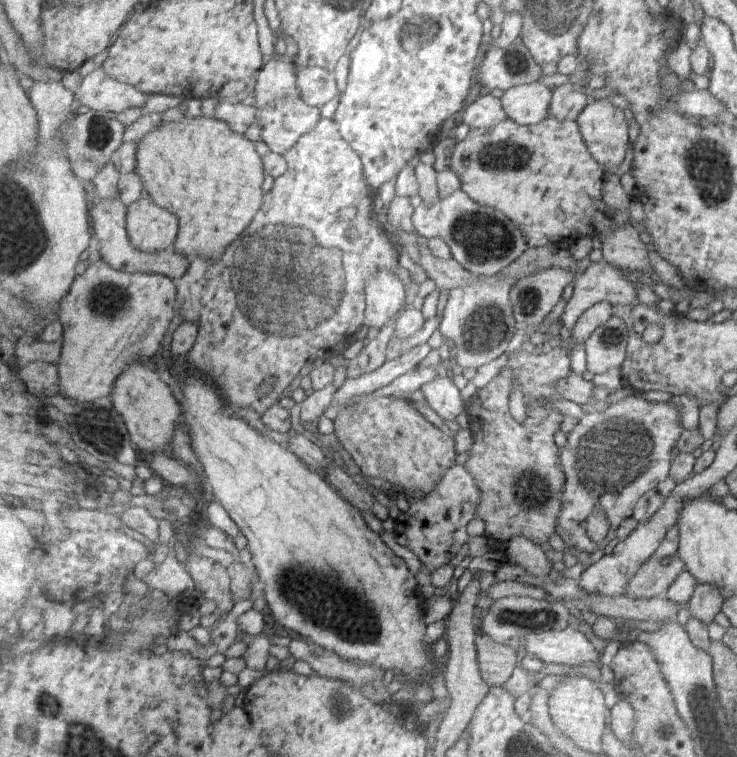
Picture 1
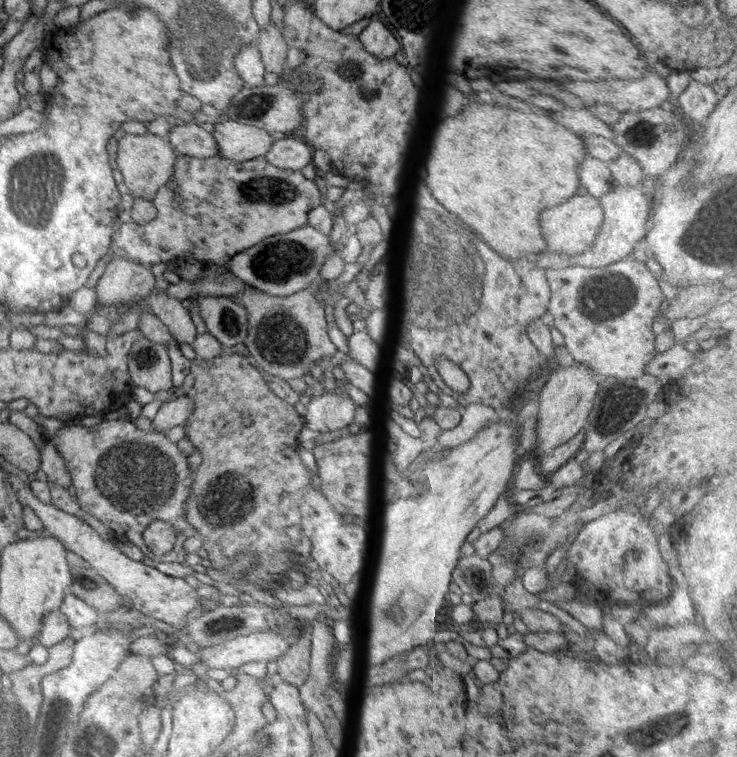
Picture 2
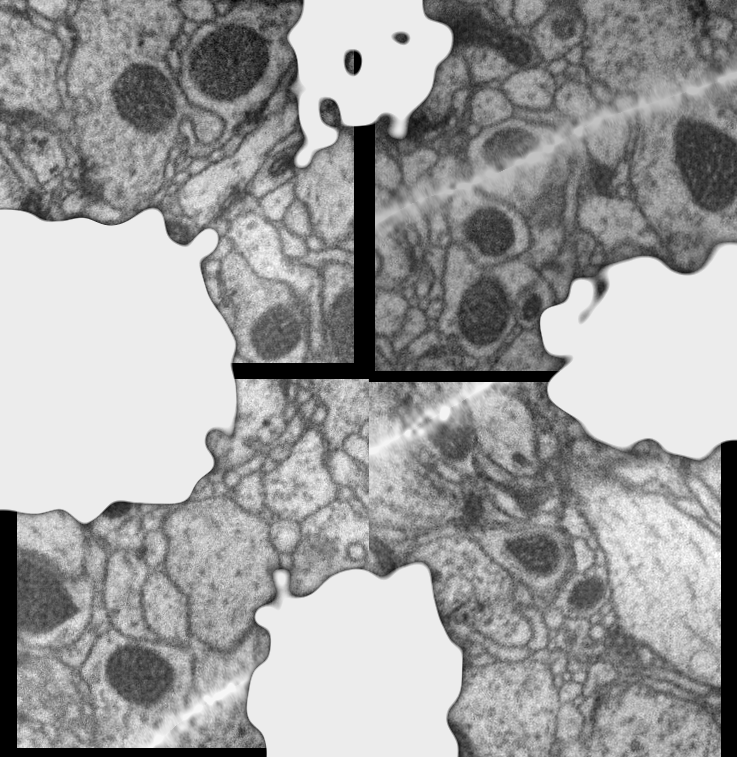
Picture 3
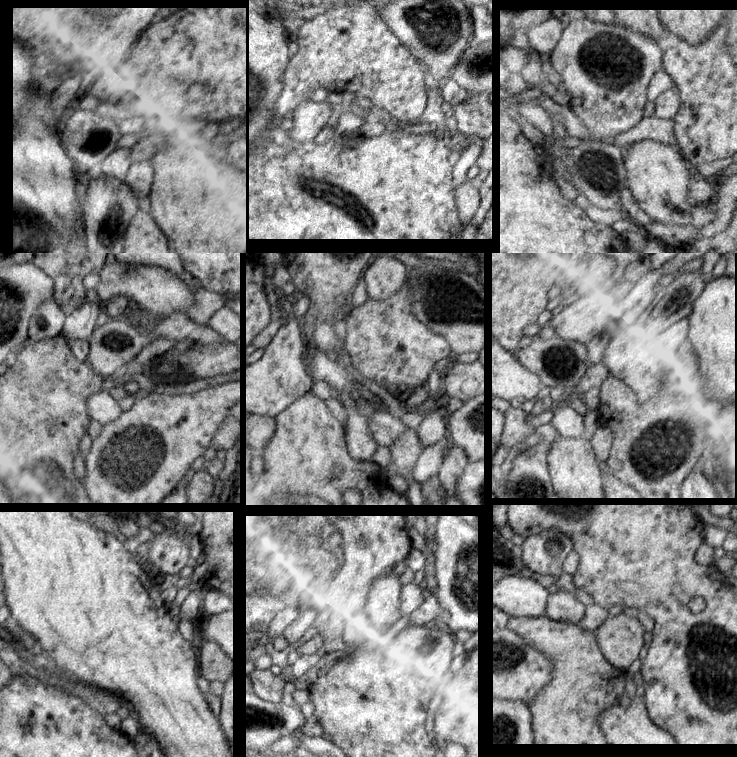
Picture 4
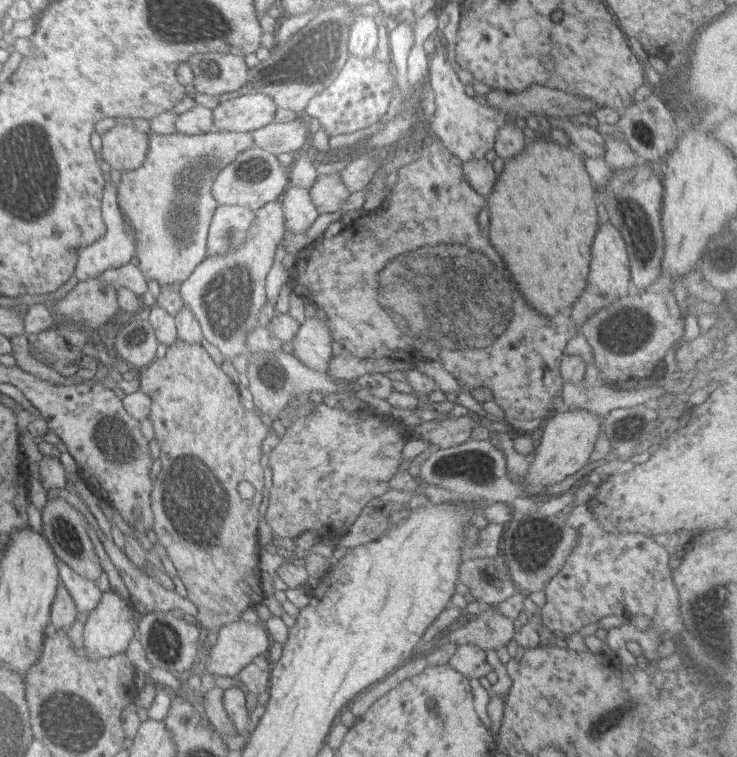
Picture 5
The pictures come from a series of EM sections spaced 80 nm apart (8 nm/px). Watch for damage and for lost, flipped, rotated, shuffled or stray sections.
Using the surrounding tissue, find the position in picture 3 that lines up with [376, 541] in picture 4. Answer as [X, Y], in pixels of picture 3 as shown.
[382, 266]

